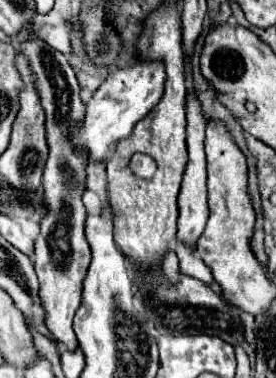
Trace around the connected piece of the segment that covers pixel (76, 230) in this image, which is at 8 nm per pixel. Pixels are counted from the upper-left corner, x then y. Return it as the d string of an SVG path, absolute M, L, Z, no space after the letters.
M29 37L17 43L17 53L29 59L33 67L33 79L37 79L37 93L41 95L41 107L45 107L45 135L49 145L49 159L43 171L43 203L49 207L41 219L41 233L35 239L35 271L39 277L39 295L43 309L47 311L45 325L51 329L55 339L67 349L77 347L73 333L73 315L81 305L81 281L85 279L91 251L85 239L85 205L81 201L87 189L87 167L85 155L77 155L69 147L69 123L75 123L85 115L85 103L81 101L81 87L75 73L63 53L53 49L39 37Z

